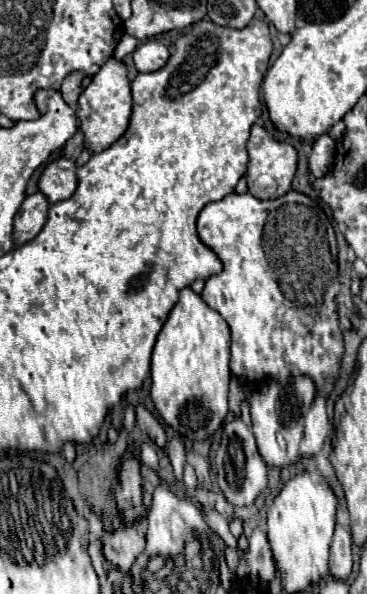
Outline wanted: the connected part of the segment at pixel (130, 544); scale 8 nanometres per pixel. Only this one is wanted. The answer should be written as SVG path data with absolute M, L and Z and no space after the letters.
M91 514L87 518L89 524L89 539L97 543L105 558L121 568L123 572L129 572L135 558L145 550L145 534L134 526L125 527L114 533L103 530L100 518Z

